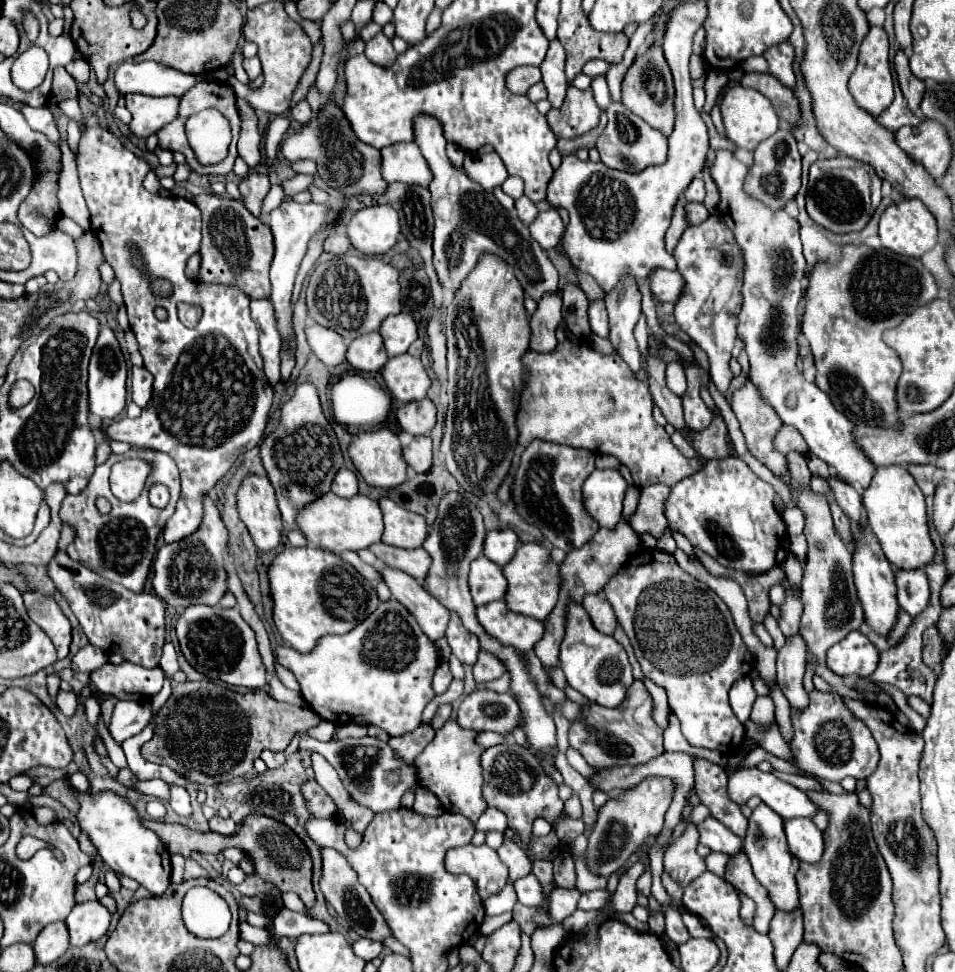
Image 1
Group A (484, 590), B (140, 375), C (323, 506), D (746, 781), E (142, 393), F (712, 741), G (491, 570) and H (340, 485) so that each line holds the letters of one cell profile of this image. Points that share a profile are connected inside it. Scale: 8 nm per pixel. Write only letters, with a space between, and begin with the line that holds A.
A G
B E
C
D
F
H

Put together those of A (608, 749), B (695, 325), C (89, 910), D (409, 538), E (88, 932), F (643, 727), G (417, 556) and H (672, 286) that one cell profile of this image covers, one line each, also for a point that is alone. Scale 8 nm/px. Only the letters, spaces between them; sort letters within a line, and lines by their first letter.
A F
B
C E
D
G
H

